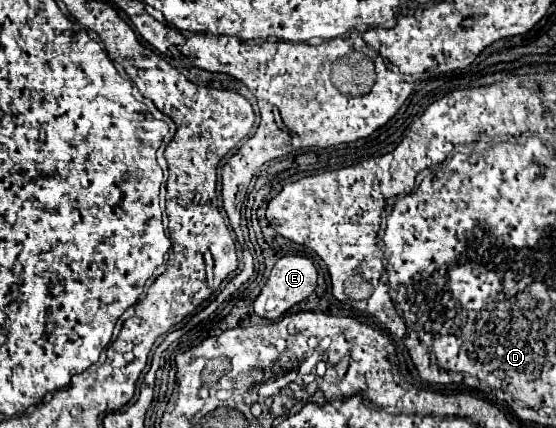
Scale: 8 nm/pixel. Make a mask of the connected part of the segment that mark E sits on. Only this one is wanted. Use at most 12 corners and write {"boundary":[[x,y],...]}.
{"boundary":[[285,255],[253,301],[277,319],[317,287],[313,261]]}

